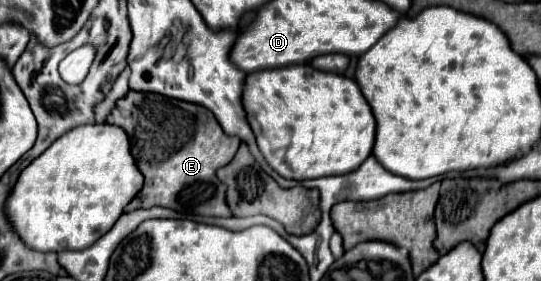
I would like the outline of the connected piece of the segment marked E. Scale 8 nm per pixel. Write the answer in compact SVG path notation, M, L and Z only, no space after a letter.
M130 90L126 98L116 102L116 108L110 112L106 122L122 126L128 132L132 156L144 174L144 188L126 206L126 210L162 206L198 216L232 216L226 204L226 184L218 180L216 170L230 164L240 140L236 136L224 136L224 130L212 112L160 94Z

